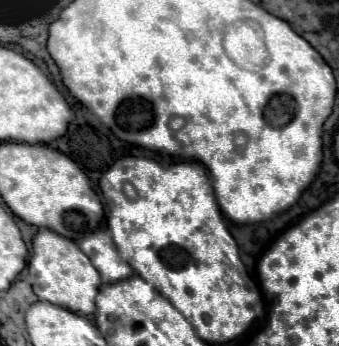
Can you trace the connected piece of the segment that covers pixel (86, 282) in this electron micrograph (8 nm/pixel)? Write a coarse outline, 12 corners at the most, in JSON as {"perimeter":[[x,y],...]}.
{"perimeter":[[40,228],[28,276],[40,300],[82,316],[102,282],[70,238]]}

